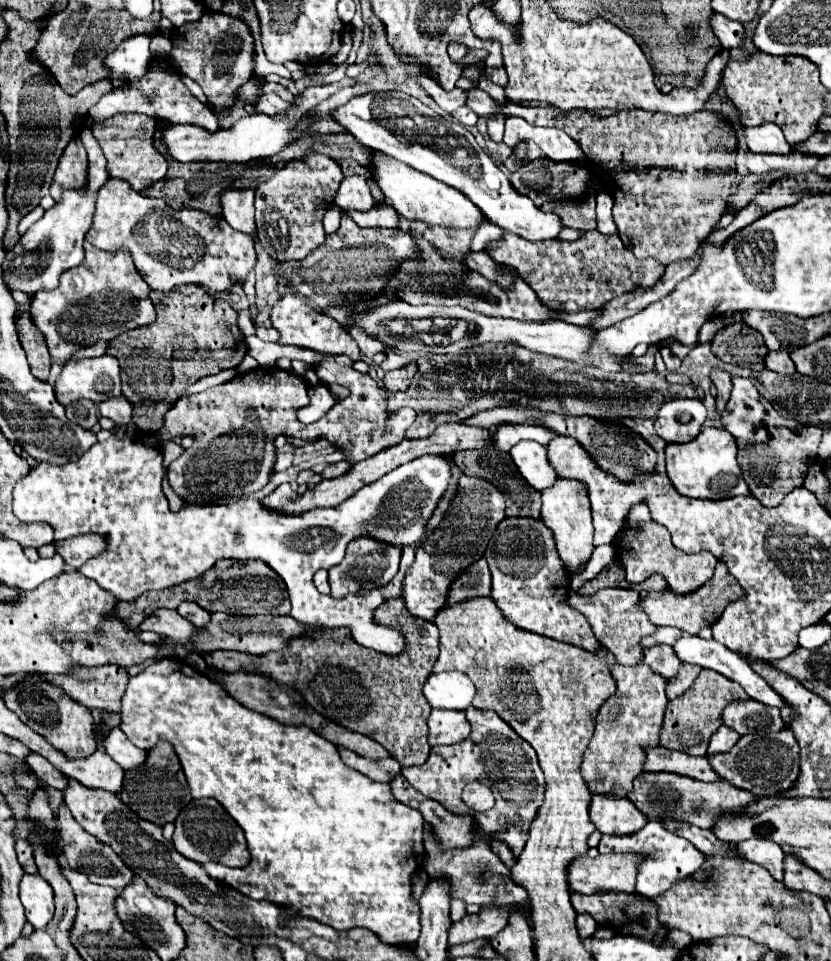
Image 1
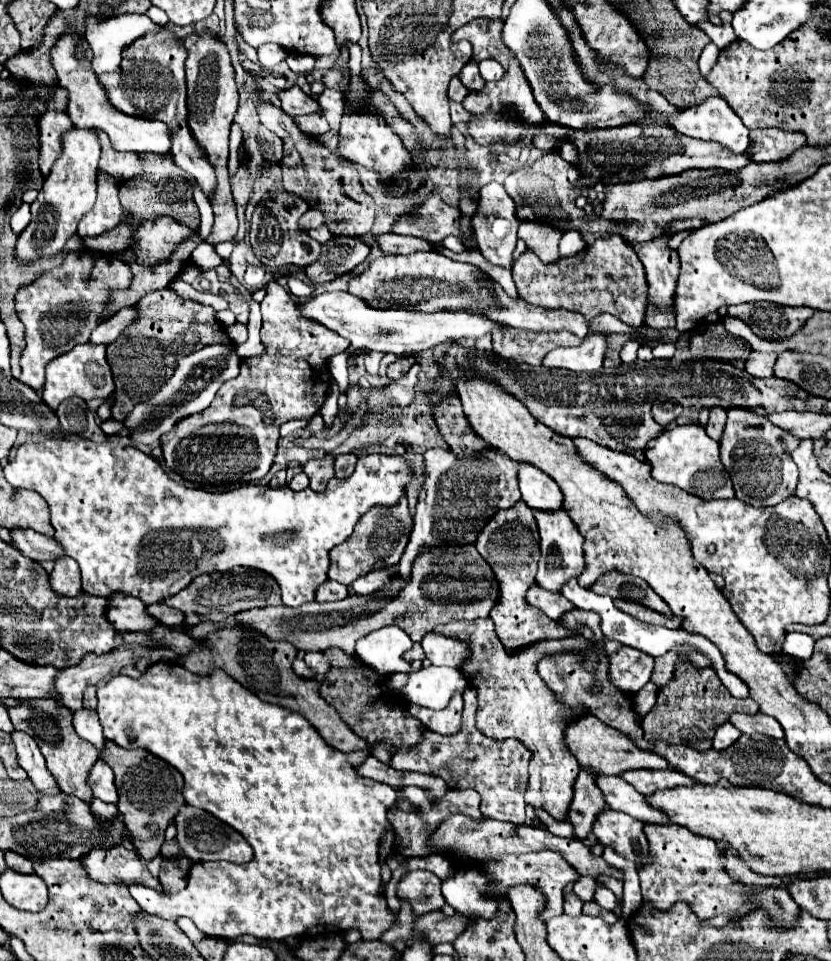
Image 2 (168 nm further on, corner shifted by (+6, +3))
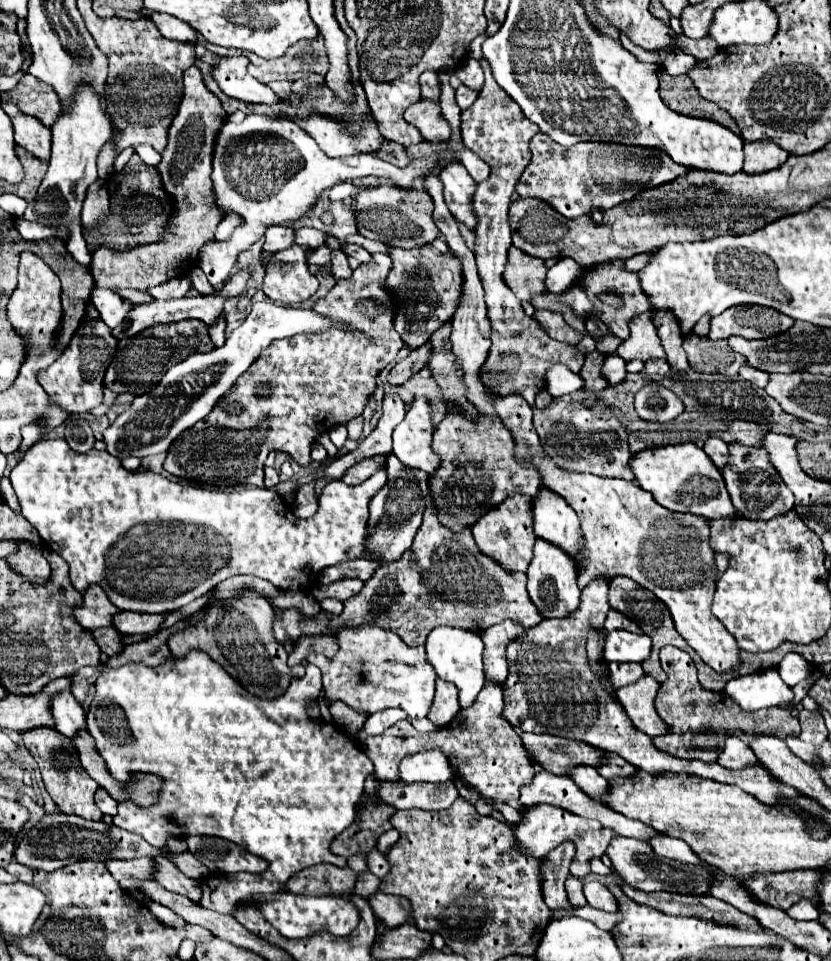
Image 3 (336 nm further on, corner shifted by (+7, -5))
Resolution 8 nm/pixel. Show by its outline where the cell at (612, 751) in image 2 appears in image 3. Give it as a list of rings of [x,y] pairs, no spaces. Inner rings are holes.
[[[522,733],[520,739],[532,763],[540,765],[542,769],[554,775],[568,775],[568,771],[580,763],[596,767],[598,759],[606,755],[604,751],[598,751],[596,747],[590,747],[586,743],[578,743],[574,739],[564,739],[554,735]]]

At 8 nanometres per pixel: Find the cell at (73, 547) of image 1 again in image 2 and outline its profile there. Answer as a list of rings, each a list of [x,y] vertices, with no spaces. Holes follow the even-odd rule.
[[[33,529],[11,531],[11,535],[13,535],[13,547],[23,551],[23,555],[27,555],[29,559],[55,561],[59,557],[65,557],[65,551],[55,537],[47,537],[43,533],[33,531]]]

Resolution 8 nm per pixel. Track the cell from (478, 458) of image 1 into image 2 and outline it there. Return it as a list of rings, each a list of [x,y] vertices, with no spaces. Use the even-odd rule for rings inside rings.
[[[459,399],[443,401],[441,405],[433,409],[433,415],[435,415],[437,427],[441,429],[443,439],[447,441],[449,449],[455,455],[461,453],[461,447],[473,447],[475,451],[491,449],[487,443],[483,443],[483,439],[475,437],[471,429],[467,427],[467,419],[463,419],[463,409],[461,409]]]

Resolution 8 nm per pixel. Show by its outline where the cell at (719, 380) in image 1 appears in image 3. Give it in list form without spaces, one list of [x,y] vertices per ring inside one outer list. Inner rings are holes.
[[[710,437],[710,439],[706,441],[706,445],[704,445],[704,451],[706,451],[706,455],[710,457],[710,461],[714,463],[714,467],[716,467],[718,471],[722,471],[722,469],[726,467],[728,457],[730,457],[730,451],[728,451],[728,445],[726,445],[722,439]]]

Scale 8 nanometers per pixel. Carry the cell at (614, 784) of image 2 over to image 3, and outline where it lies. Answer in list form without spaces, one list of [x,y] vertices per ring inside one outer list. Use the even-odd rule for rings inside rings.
[[[578,765],[570,771],[568,775],[586,795],[590,797],[596,797],[596,795],[602,795],[602,791],[606,791],[608,787],[608,781],[604,777],[598,775],[598,771],[594,767],[586,767],[586,765]]]

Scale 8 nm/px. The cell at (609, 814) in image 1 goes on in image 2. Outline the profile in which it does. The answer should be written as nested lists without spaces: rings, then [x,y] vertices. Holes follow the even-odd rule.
[[[607,807],[597,815],[593,823],[593,833],[603,845],[613,847],[625,859],[637,863],[637,867],[649,863],[649,845],[643,831],[643,823],[631,819],[631,815]]]

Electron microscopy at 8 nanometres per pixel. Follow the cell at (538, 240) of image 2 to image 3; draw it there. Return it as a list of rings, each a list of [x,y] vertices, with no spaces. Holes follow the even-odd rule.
[[[512,245],[502,279],[520,301],[530,301],[532,295],[544,293],[542,279],[546,277],[546,271],[548,269],[544,267],[542,259],[534,259]]]

